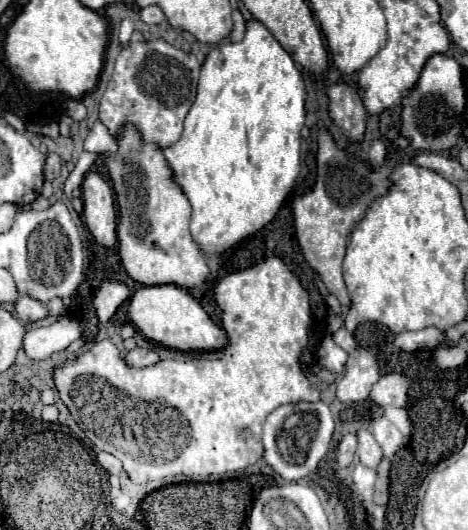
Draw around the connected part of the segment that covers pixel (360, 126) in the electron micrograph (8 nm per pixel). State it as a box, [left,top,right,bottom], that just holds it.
[327,84,365,140]

